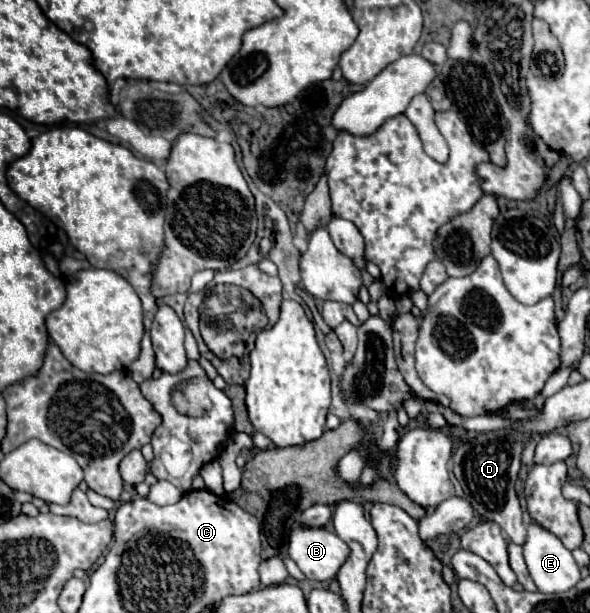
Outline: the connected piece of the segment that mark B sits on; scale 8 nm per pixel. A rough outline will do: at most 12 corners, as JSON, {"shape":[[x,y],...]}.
{"shape":[[293,522],[287,554],[307,578],[337,576],[349,548],[335,532]]}

